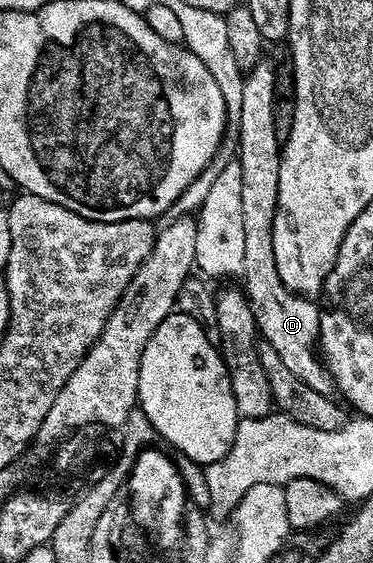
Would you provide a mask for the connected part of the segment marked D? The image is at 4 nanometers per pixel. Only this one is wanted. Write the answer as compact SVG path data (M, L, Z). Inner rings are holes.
M260 62L245 77L243 86L243 106L236 117L238 123L238 156L242 165L242 209L244 210L244 270L241 279L246 280L244 291L253 306L254 320L257 322L258 333L261 339L272 346L278 353L282 363L289 371L310 386L316 392L331 397L335 393L334 380L325 368L321 357L316 353L319 334L319 318L321 309L314 304L313 299L299 296L294 293L280 278L280 274L274 265L274 246L272 236L274 234L274 217L278 210L278 183L280 182L280 162L282 161L283 141L278 140L278 120L274 117L274 72Z

